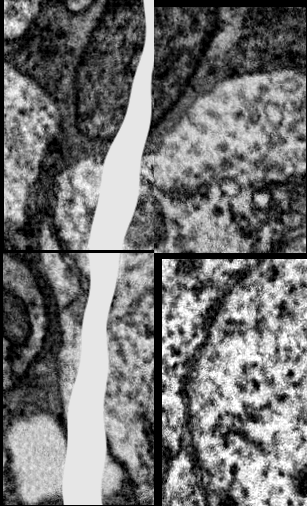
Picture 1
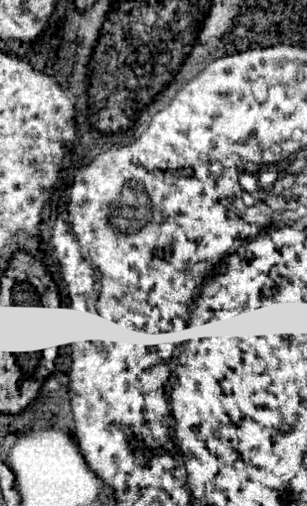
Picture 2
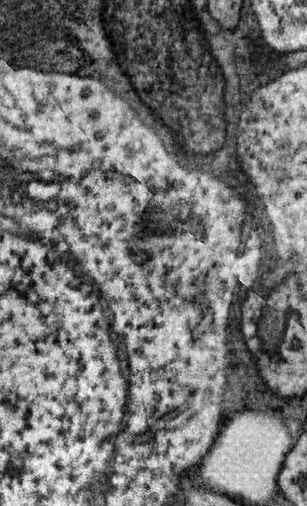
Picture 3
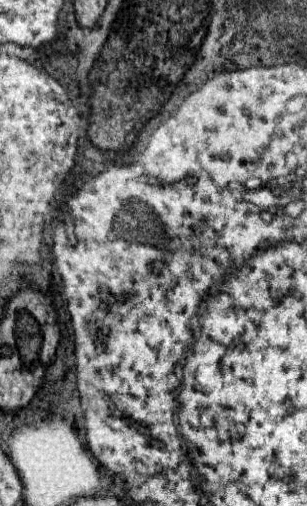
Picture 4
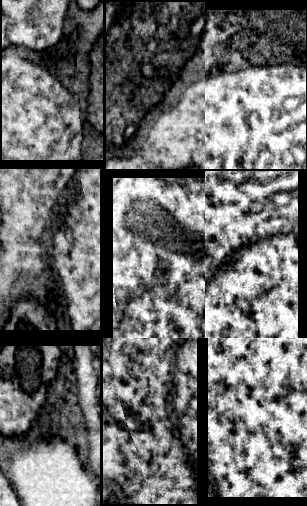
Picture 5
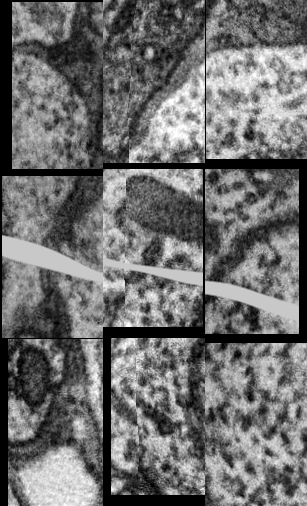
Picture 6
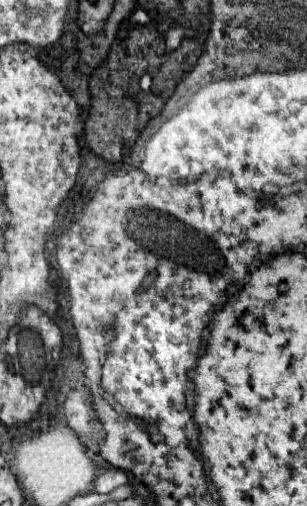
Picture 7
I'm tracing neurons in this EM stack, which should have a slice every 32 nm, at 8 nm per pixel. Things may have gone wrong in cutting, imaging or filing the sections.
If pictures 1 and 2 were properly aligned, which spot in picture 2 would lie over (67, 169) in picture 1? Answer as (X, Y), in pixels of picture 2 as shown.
(81, 167)

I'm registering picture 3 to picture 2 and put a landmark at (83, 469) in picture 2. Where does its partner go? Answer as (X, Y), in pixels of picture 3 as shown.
(216, 451)

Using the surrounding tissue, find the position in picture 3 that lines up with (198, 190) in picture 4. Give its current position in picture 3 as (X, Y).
(101, 183)

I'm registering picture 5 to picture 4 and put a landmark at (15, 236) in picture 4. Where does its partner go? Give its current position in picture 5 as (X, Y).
(14, 240)

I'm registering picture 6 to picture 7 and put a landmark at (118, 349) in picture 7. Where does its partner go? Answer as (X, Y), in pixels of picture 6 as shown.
(125, 349)

